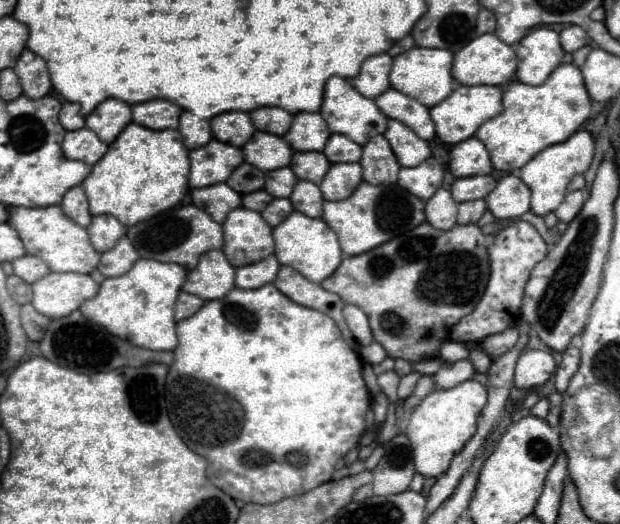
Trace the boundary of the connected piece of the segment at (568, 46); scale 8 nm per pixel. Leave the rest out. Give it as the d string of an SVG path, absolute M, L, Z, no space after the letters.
M565 26L561 30L561 46L565 52L575 52L587 44L587 34L581 26Z

